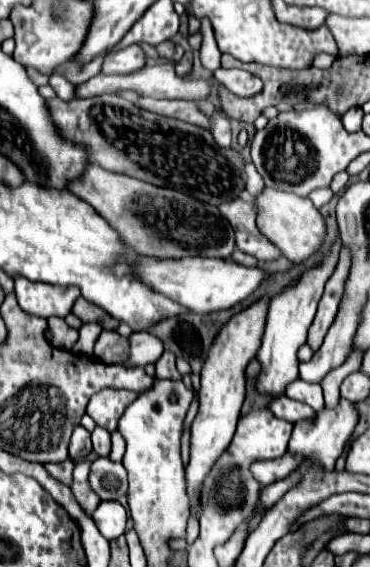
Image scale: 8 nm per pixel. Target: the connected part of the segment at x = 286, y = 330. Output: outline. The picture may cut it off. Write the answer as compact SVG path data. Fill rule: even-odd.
M337 239L331 249L323 255L323 261L307 271L301 273L301 277L291 283L289 287L285 287L281 293L277 293L269 305L269 315L267 315L267 325L265 325L265 333L263 333L263 343L261 349L257 353L257 359L263 365L263 371L259 375L257 381L257 391L265 397L279 397L285 393L285 387L299 379L299 361L297 361L297 349L307 341L307 329L315 319L315 311L317 311L317 303L323 295L323 287L329 279L329 275L333 275L337 259L339 259L339 251L341 251L341 239Z

